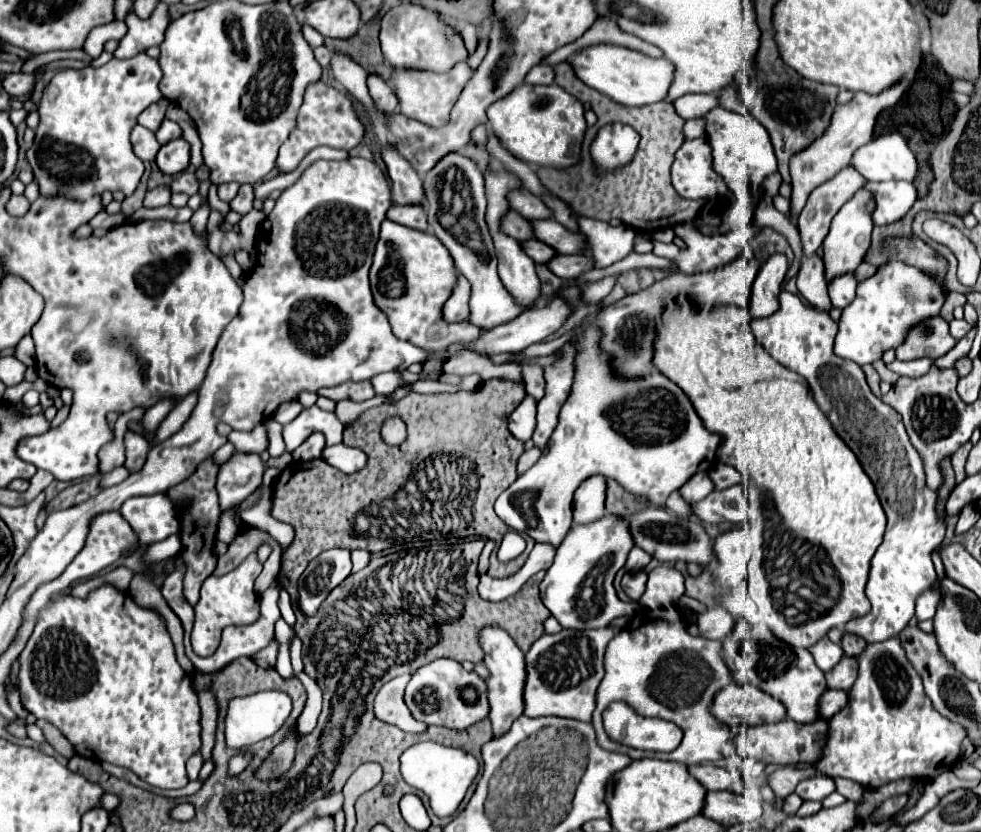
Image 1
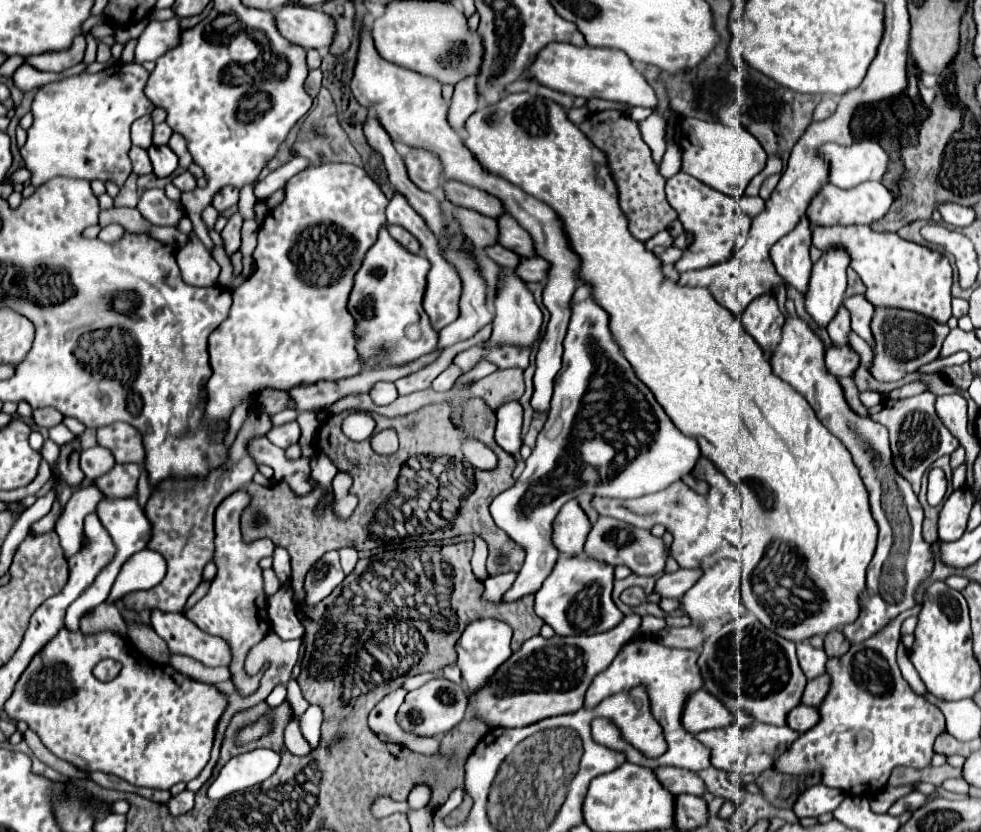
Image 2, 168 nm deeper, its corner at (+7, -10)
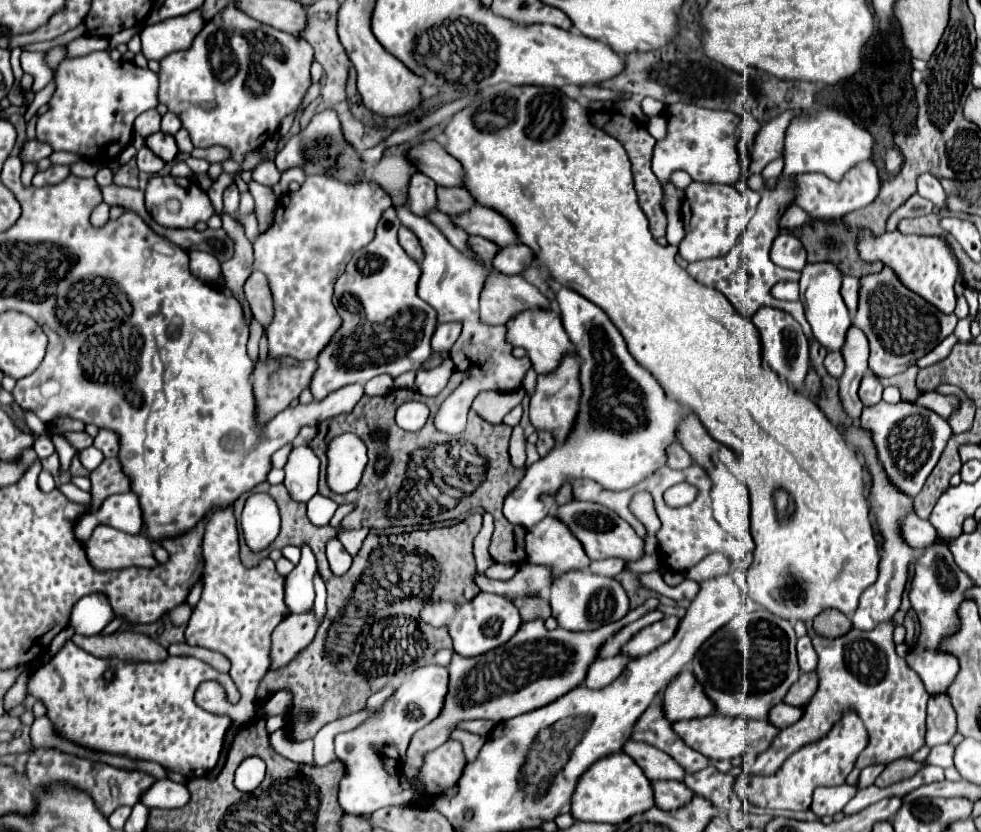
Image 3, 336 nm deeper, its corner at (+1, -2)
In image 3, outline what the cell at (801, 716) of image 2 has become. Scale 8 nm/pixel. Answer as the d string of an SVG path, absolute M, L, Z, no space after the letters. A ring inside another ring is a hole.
M778 704L776 708L772 708L768 720L776 728L788 728L788 724L796 724L796 720L800 720L802 714L804 714L802 708L796 708L796 706L790 706L790 704Z

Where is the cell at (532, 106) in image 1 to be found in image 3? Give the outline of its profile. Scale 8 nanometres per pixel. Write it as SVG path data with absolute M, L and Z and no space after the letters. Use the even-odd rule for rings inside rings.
M510 86L508 96L506 96L506 92L494 92L494 94L490 92L490 96L482 96L474 104L470 104L462 112L458 112L450 120L450 124L446 126L444 134L448 136L446 150L462 162L462 166L466 170L466 188L476 198L476 202L482 206L490 206L490 208L498 210L500 214L504 214L514 224L514 228L520 236L520 242L530 246L536 252L536 260L544 262L548 274L552 276L552 280L558 286L566 286L570 290L582 294L584 298L588 298L590 302L594 302L596 306L600 306L608 314L612 324L624 336L630 354L636 358L636 362L640 366L644 366L658 380L658 384L664 388L666 396L688 406L698 416L698 420L702 422L702 426L708 430L708 434L714 440L736 450L736 454L740 458L744 458L744 462L748 466L746 468L746 486L750 488L750 498L752 498L752 538L756 544L752 566L746 572L746 584L748 584L750 598L754 602L758 602L762 608L766 608L768 612L772 612L774 616L780 616L784 620L808 622L808 620L814 620L820 612L824 612L828 608L840 610L846 616L854 614L854 610L858 608L860 594L870 584L874 584L878 578L878 560L880 560L878 544L876 544L876 536L874 536L874 528L872 528L872 520L870 520L870 508L868 508L868 500L864 496L864 466L860 464L854 448L848 446L848 442L842 438L838 428L830 424L826 414L820 410L820 406L812 398L800 394L788 382L780 380L780 376L774 374L770 368L764 368L762 340L760 340L756 326L748 318L740 316L732 308L732 304L724 298L724 294L716 292L714 288L708 288L706 284L700 284L698 280L688 276L688 272L684 268L680 268L676 264L674 258L678 254L678 246L672 246L672 244L660 246L652 238L652 234L648 230L648 220L638 206L638 198L636 198L634 182L632 182L632 172L630 172L630 160L628 160L622 144L616 138L608 136L604 130L592 126L588 120L586 108L582 108L576 100L568 98L560 88L552 88L552 86ZM778 488L790 496L792 506L786 508L784 512L778 512L776 502L774 502L774 492Z

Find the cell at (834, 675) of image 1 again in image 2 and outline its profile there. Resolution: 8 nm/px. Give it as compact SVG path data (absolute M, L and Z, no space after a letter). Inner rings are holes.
M822 674L822 676L814 678L814 680L808 680L806 690L802 694L802 704L818 706L826 696L826 688L830 688L830 680L828 680L826 674Z

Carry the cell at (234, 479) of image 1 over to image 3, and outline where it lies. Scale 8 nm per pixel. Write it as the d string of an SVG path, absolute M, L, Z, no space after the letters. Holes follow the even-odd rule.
M224 506L212 512L204 534L204 590L186 626L186 642L190 646L204 646L224 654L230 662L230 676L236 682L242 698L236 706L226 710L208 710L228 714L232 722L246 724L254 712L256 690L268 672L270 664L270 634L288 616L284 604L284 578L276 572L270 558L260 560L258 566L246 568L238 558L238 528L234 506ZM266 642L266 646L262 646Z

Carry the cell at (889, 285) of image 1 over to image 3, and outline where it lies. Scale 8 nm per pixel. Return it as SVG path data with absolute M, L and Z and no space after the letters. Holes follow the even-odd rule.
M828 352L826 360L824 360L824 366L826 366L826 370L828 370L832 376L840 378L840 376L842 376L842 368L844 368L842 352Z

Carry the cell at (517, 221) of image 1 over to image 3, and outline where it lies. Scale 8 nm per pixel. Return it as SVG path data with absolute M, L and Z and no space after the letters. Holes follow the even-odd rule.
M438 186L438 210L446 212L448 216L460 216L468 208L474 208L476 200L466 188L442 188Z

